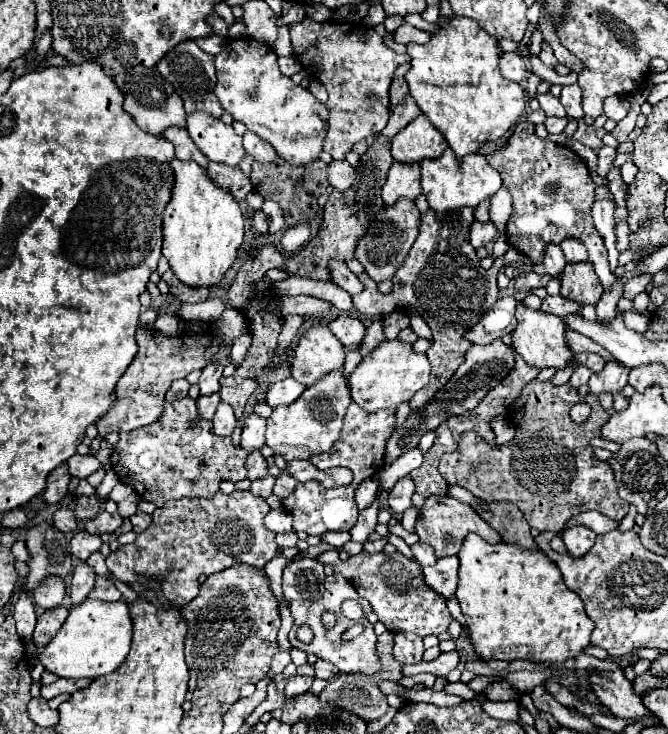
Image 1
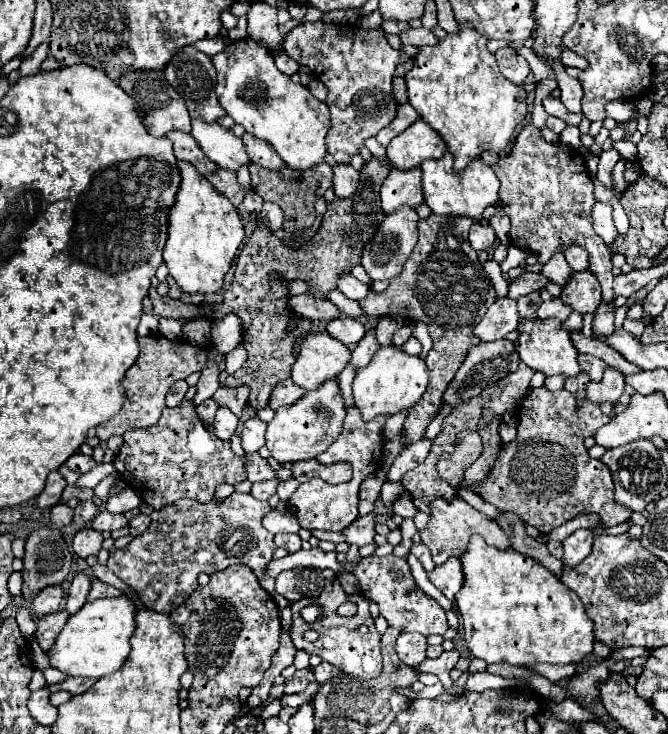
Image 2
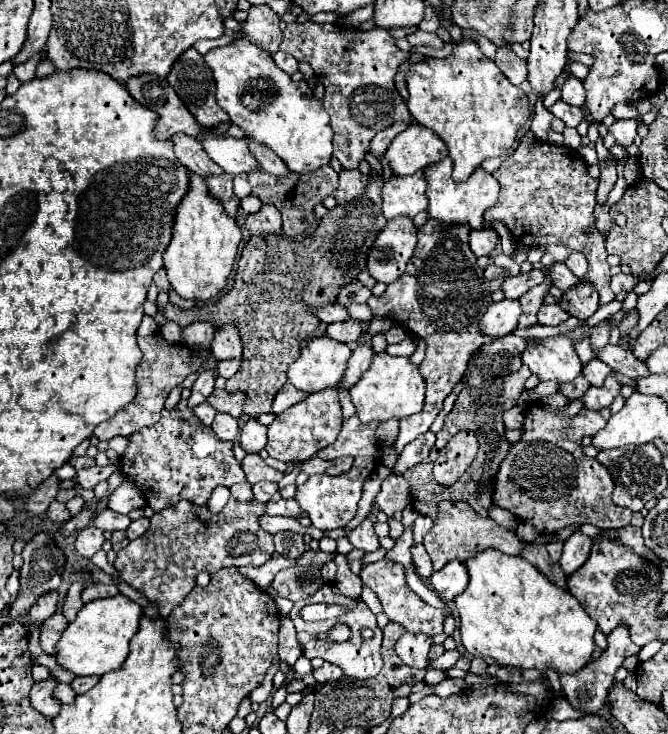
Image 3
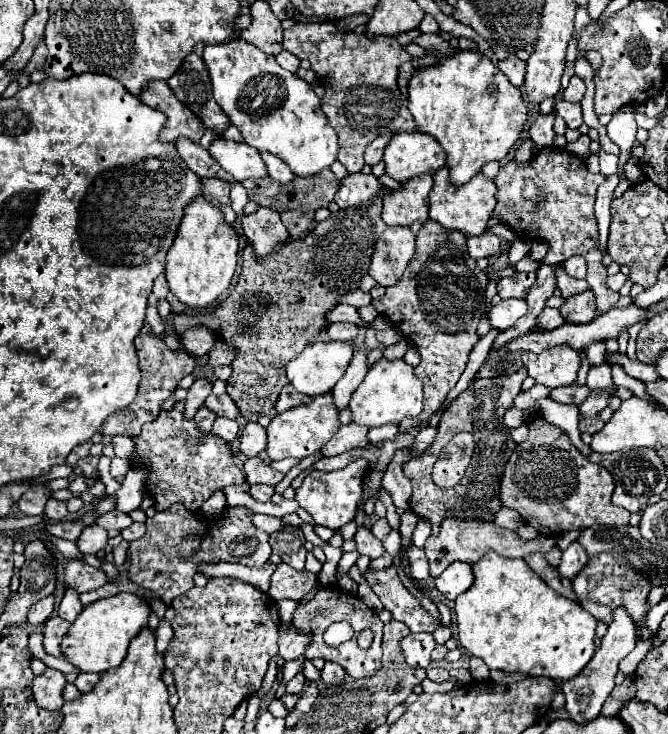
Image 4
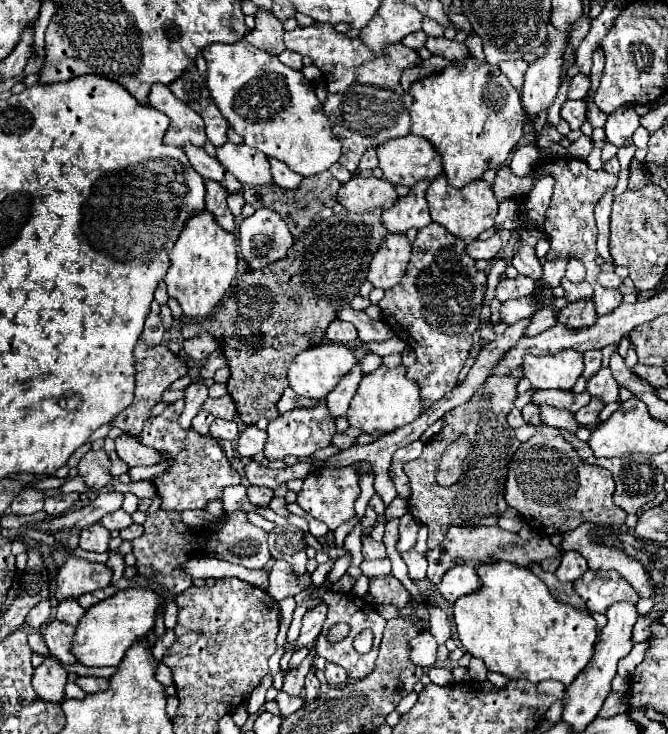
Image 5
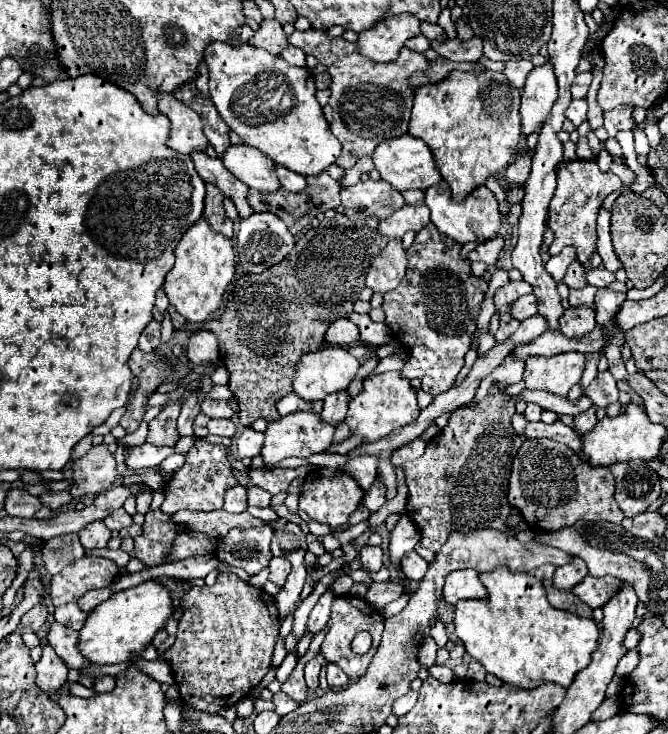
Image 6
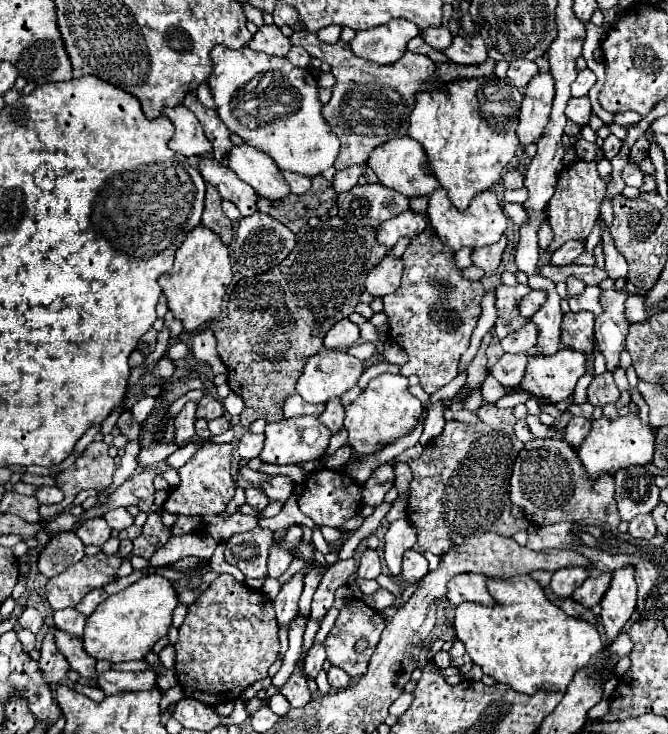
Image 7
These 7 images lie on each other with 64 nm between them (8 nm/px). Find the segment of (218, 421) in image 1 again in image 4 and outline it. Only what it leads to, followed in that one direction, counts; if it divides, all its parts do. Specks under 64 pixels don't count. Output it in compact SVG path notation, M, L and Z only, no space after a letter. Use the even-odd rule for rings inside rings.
M216 418L214 420L214 426L212 426L212 432L220 438L224 438L226 442L234 442L238 438L238 422L236 420L230 420L230 418Z

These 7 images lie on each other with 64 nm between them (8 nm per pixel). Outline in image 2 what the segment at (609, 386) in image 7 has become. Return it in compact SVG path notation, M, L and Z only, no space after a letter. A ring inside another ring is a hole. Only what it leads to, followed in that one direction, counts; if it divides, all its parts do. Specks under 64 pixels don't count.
M578 354L578 364L582 370L586 370L590 374L592 380L600 380L600 376L604 374L604 360L596 358L596 356L588 356L588 354Z

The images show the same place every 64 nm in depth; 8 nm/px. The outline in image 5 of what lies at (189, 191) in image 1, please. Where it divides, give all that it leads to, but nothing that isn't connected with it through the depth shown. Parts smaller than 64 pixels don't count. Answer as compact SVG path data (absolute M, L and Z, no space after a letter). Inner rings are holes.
M206 210L186 220L174 248L170 250L170 268L166 274L168 294L178 300L190 318L206 316L226 294L236 274L236 236L226 232Z

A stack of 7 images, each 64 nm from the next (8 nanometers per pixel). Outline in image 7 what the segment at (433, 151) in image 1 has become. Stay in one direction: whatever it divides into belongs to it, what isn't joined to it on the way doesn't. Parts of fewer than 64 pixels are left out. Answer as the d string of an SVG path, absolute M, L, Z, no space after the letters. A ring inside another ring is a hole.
M402 136L402 138L392 138L384 144L380 144L380 148L376 148L370 158L368 158L368 166L376 172L378 182L394 188L396 192L404 194L404 196L430 196L436 188L440 188L436 176L432 174L430 166L428 166L428 158L426 152L422 148L420 142L412 140L410 136Z

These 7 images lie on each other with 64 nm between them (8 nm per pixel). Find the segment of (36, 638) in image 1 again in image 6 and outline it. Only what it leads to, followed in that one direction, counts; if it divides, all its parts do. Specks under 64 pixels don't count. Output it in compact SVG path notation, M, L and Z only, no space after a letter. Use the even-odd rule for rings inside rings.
M52 622L46 640L68 668L80 670L80 668L88 666L88 660L84 660L78 652L78 632L76 630L62 626L58 622Z

